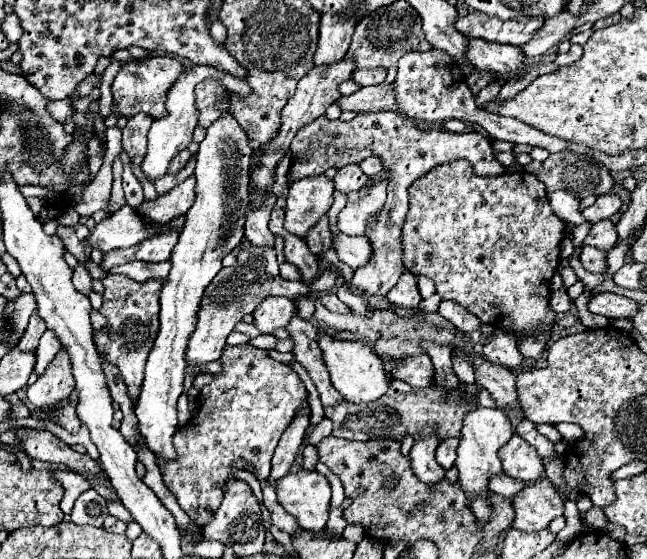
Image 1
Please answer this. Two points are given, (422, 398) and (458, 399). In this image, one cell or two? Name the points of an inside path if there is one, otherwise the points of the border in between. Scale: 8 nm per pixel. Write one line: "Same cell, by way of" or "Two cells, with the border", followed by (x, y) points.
Same cell, by way of (428, 405)

